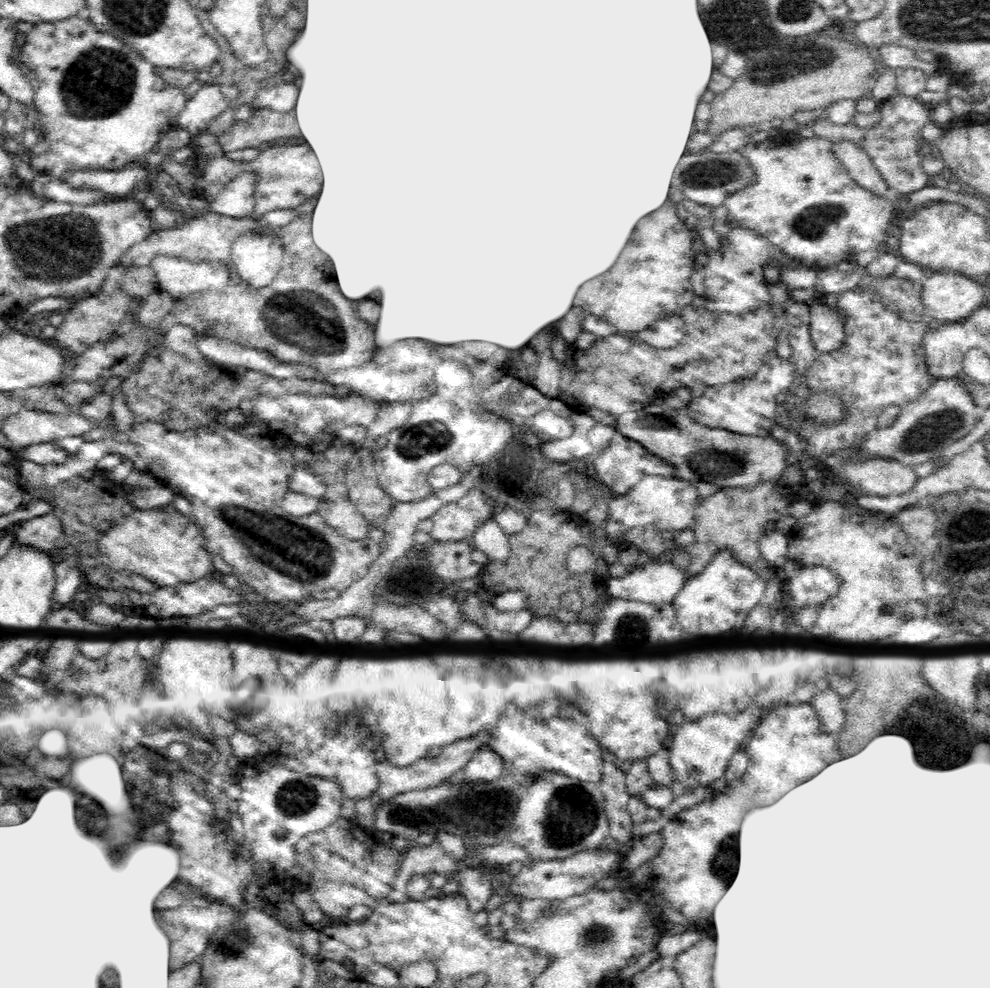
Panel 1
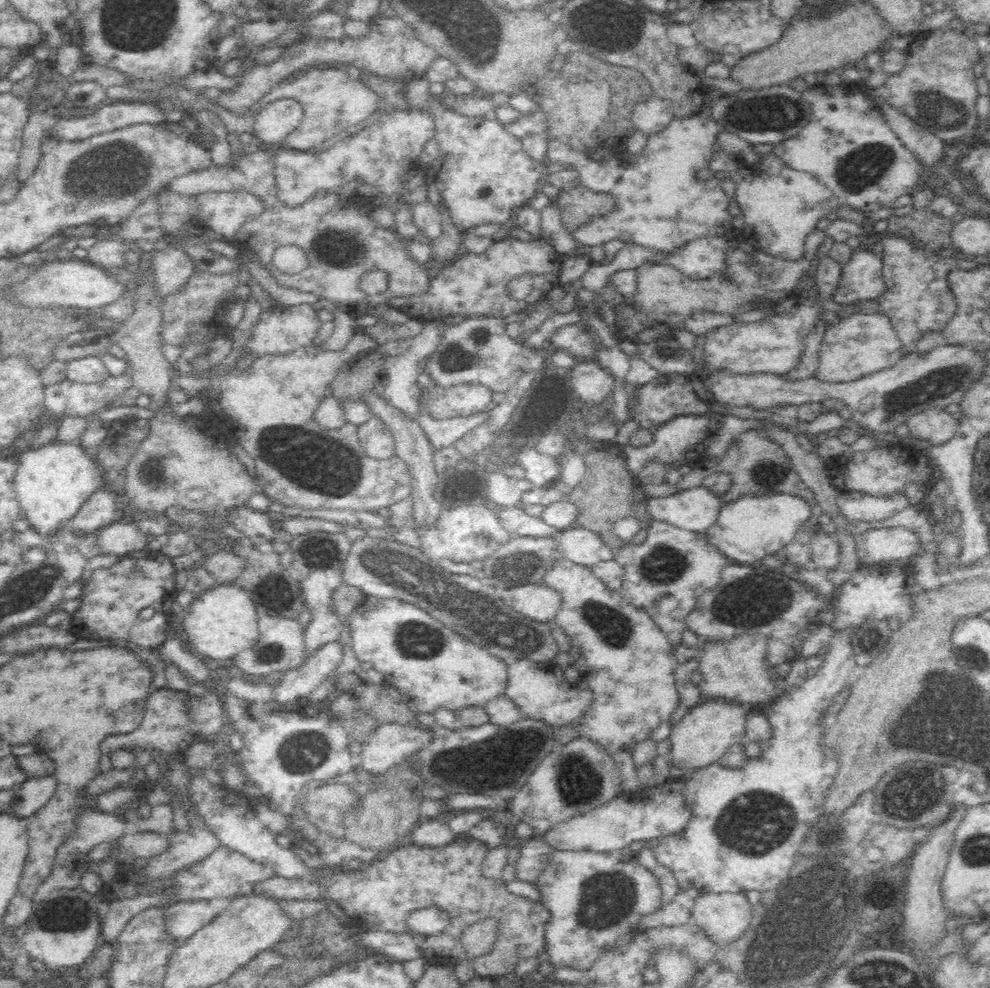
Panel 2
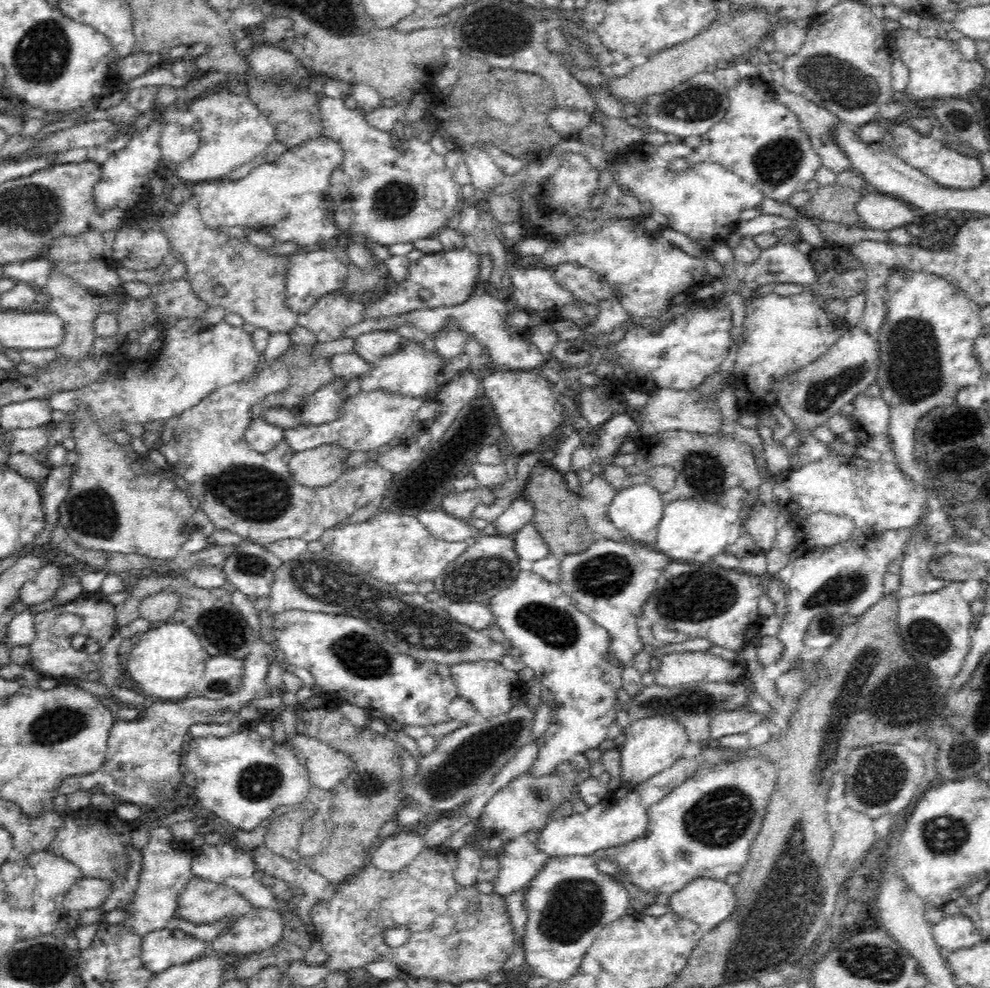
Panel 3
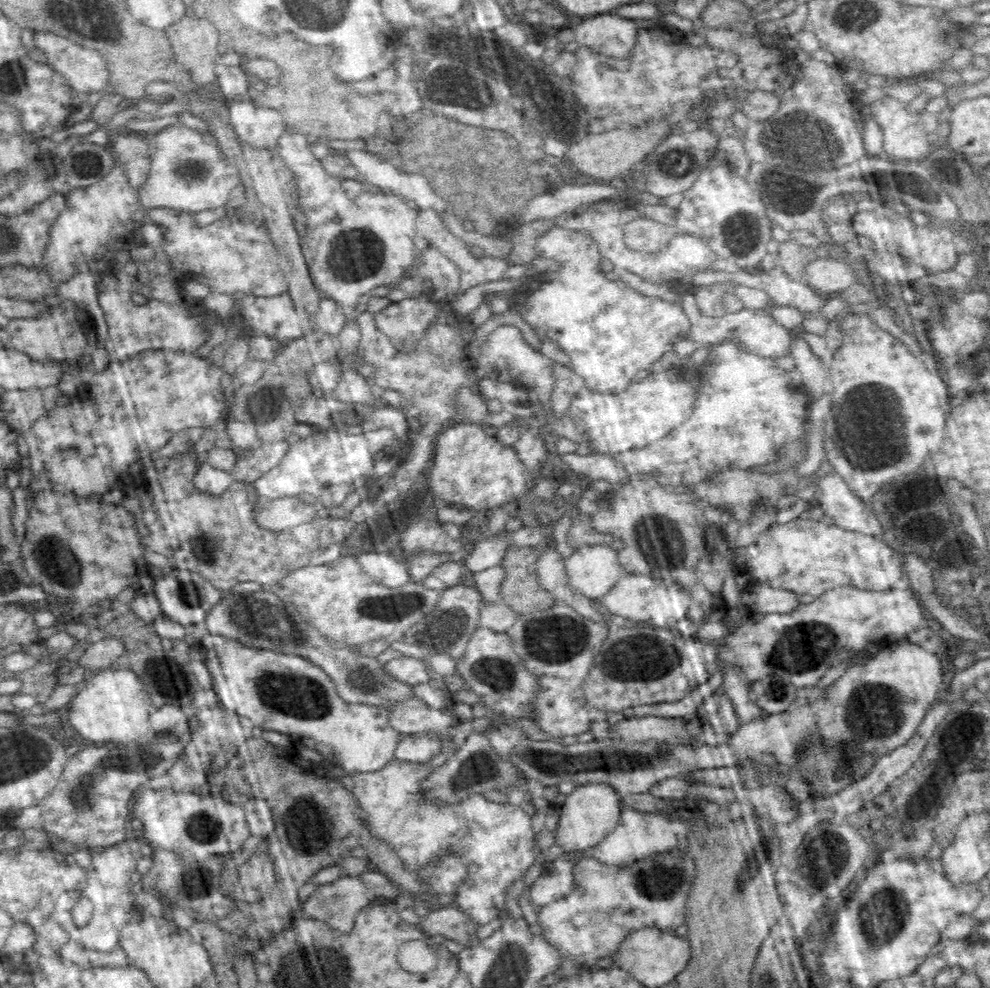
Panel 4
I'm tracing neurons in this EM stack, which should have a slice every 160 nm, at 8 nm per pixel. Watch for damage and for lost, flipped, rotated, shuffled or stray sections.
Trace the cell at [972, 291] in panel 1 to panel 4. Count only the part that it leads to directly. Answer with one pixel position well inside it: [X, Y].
[829, 276]

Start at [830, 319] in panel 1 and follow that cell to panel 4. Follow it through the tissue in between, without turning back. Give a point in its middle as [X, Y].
[762, 335]

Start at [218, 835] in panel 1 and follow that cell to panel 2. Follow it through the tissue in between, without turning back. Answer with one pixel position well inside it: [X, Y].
[239, 829]

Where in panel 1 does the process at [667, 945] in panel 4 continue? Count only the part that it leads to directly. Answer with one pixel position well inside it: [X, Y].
[703, 968]

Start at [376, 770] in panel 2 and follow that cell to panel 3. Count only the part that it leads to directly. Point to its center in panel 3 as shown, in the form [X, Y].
[327, 768]

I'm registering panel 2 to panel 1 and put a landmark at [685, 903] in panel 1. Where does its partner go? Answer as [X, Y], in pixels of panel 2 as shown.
[696, 859]

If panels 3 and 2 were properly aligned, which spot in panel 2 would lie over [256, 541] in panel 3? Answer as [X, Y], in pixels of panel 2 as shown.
[315, 514]

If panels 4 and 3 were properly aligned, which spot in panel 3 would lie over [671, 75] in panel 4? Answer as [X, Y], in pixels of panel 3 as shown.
[700, 15]

